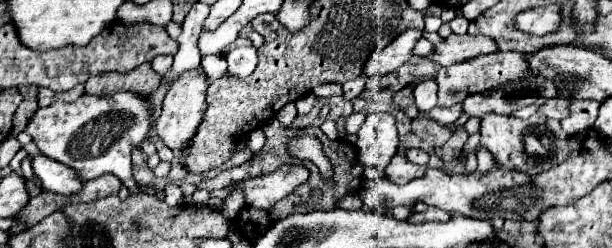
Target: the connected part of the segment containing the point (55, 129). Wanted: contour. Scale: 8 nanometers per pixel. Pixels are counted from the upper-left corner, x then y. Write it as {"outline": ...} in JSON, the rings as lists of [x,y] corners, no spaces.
{"outline":[[[120,91],[108,99],[82,95],[74,103],[56,101],[52,107],[38,109],[32,117],[32,123],[28,123],[26,133],[32,137],[44,157],[74,169],[82,183],[112,173],[132,195],[136,195],[140,191],[132,177],[130,153],[144,141],[150,129],[150,113],[150,103],[146,99],[140,103],[140,99],[128,91]]]}

